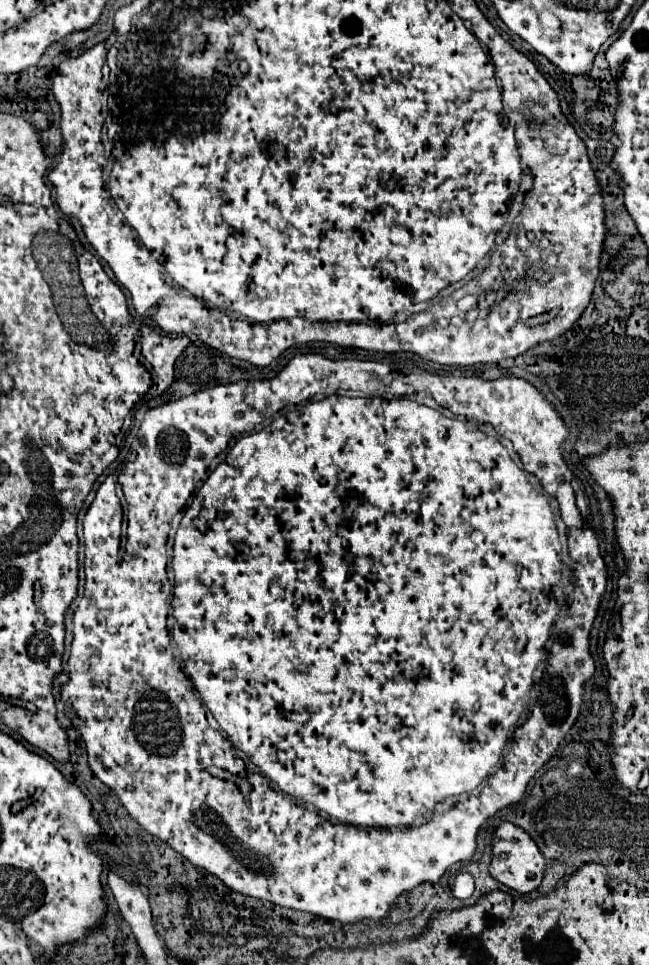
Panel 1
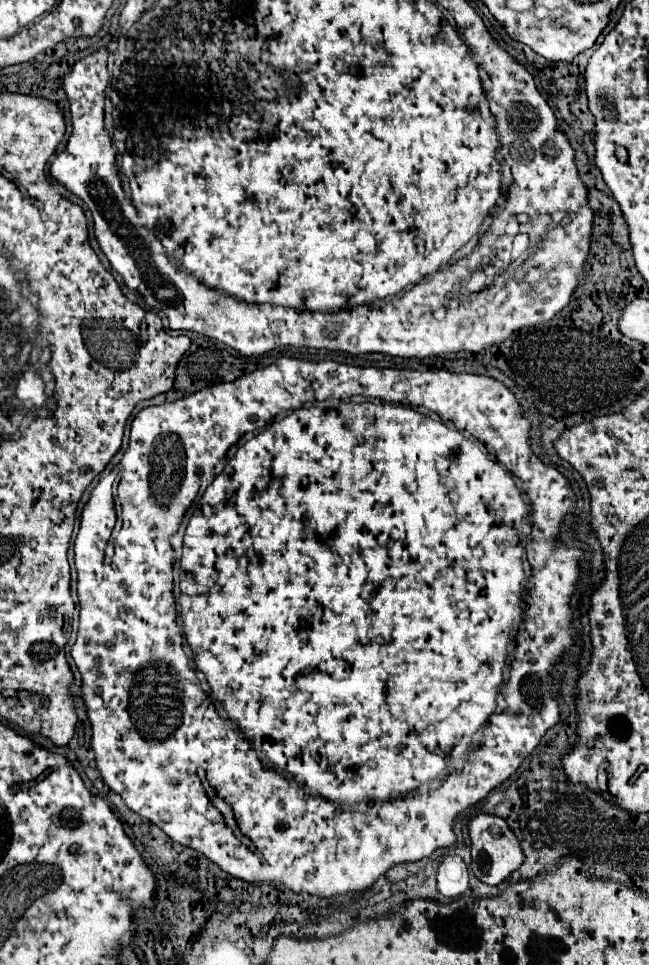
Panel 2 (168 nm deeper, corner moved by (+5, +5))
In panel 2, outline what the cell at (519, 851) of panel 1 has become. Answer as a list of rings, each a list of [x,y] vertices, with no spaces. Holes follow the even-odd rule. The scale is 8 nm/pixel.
[[[477,814],[469,822],[469,836],[471,836],[471,856],[473,856],[471,868],[473,868],[475,876],[481,882],[485,882],[485,884],[497,886],[497,884],[505,882],[525,862],[525,856],[523,856],[523,848],[519,844],[519,838],[507,826],[507,822],[503,818],[499,818],[499,816],[493,816],[493,814]]]

